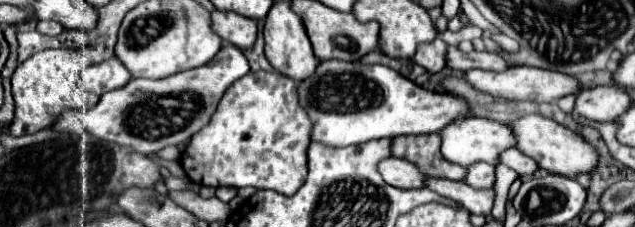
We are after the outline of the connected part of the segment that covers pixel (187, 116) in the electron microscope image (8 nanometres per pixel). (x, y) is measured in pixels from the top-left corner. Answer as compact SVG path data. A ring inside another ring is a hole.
M224 41L222 51L218 51L210 63L164 79L132 79L122 89L104 93L100 101L82 115L78 109L66 109L50 129L78 137L92 135L120 147L130 147L142 155L152 155L168 145L186 143L194 133L206 127L224 91L248 71L250 67L244 53Z

